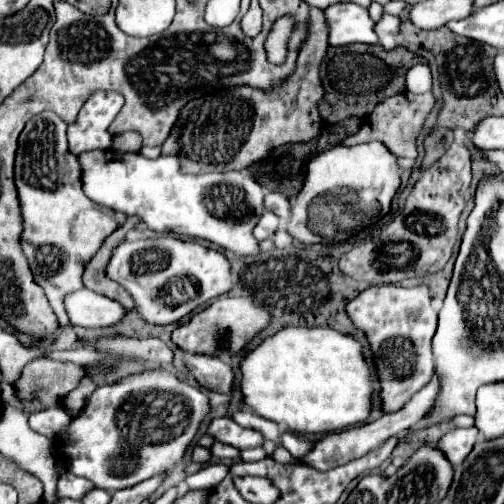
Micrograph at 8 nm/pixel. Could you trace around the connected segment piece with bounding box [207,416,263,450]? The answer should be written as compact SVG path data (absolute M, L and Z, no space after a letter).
M227 416L211 420L211 424L207 428L207 434L213 436L217 442L229 444L229 446L239 448L239 450L243 450L243 448L255 448L255 446L261 446L261 442L263 442L261 432L249 430L249 428L241 428L239 424L235 424Z

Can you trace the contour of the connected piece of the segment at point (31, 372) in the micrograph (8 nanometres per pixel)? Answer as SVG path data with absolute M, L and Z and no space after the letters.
M37 358L23 368L19 380L15 382L15 392L21 402L25 396L33 396L31 402L23 402L25 412L31 414L39 408L57 404L81 382L83 376L85 370L77 364Z

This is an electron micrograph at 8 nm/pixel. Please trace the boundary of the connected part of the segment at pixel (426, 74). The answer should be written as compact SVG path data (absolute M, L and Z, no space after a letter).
M415 64L405 74L405 88L413 94L423 94L431 90L431 72L425 64Z

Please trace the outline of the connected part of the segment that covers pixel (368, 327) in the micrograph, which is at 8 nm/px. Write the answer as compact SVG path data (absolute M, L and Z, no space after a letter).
M425 284L413 288L369 286L347 302L347 316L355 328L365 334L373 350L373 364L379 372L379 408L387 412L399 410L417 390L433 376L431 338L437 328L437 312L431 304L431 292Z

